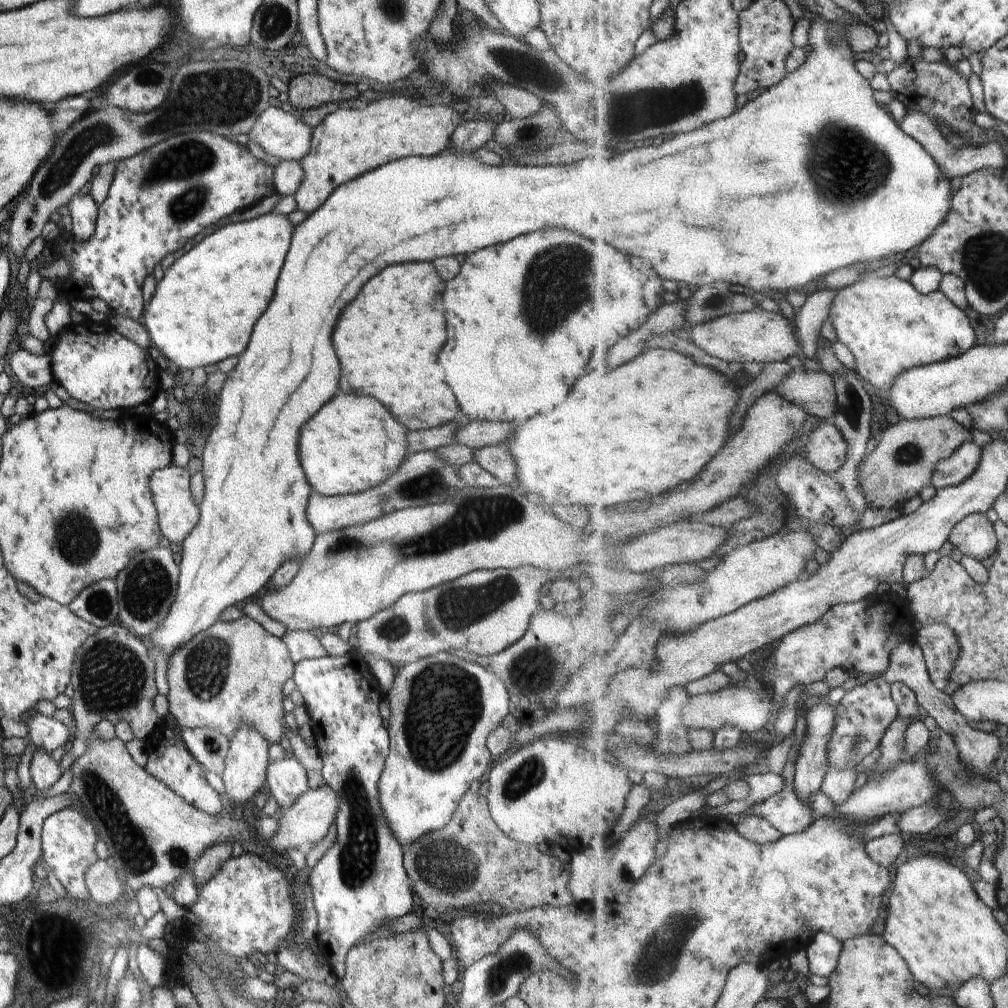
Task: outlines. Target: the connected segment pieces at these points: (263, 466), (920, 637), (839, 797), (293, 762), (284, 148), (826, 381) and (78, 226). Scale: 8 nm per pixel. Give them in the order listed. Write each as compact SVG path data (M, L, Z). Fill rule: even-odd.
M825 19L824 27L815 21L812 22L809 59L795 73L790 73L786 80L775 87L761 92L759 97L751 100L744 108L736 111L727 119L717 120L698 130L668 138L660 146L651 145L642 148L628 146L620 149L618 155L611 159L584 159L569 165L545 167L504 164L500 167L493 167L480 163L472 156L455 155L448 148L433 157L408 157L386 163L336 188L319 209L310 214L301 224L295 226L289 251L277 280L274 298L268 304L268 310L264 311L253 326L247 347L244 352L240 353L236 366L226 373L226 380L219 392L220 402L215 406L214 423L210 432L207 433L202 452L205 493L198 504L200 518L196 528L182 541L182 554L180 564L178 564L177 595L165 619L145 641L148 648L154 646L170 656L180 645L190 642L193 636L210 628L218 621L218 616L223 610L258 594L279 566L297 559L300 559L301 563L310 552L318 534L311 527L305 511L310 498L311 486L306 480L297 453L300 429L330 398L338 394L340 364L332 348L332 332L334 332L336 320L340 312L344 310L344 306L350 304L358 296L360 288L372 276L376 276L376 272L382 272L384 268L392 264L431 263L437 258L455 257L458 254L469 255L544 227L560 227L568 228L572 232L576 230L590 240L598 240L598 242L608 240L610 244L614 244L616 248L632 256L650 258L654 262L654 268L660 272L660 276L668 280L677 280L686 285L696 284L700 288L716 284L741 284L757 292L776 290L786 294L790 289L801 290L802 286L819 280L818 278L824 278L831 272L905 254L914 246L918 244L922 246L930 239L948 220L951 208L954 207L954 196L950 194L952 184L932 154L901 127L901 123L892 117L886 106L878 103L870 80L864 78L856 68L856 60L853 57L856 52L845 39L843 26L843 23L835 23L827 19ZM596 178L598 178L598 186L592 186ZM818 184L830 202L842 204L842 206L826 204L822 200L824 196L818 190Z
M936 623L923 626L916 637L934 684L946 690L963 651L957 632L947 624Z
M849 767L841 771L832 771L827 773L827 778L823 784L823 791L827 794L830 801L837 807L846 804L855 793L856 780L860 768Z
M286 757L283 760L276 760L271 762L267 766L266 782L269 794L272 794L276 799L276 802L280 809L288 808L292 806L299 796L302 796L305 792L308 792L307 770L294 757Z
M270 105L260 113L250 131L266 154L284 161L302 160L311 147L313 128L300 122L296 116Z
M801 370L789 376L776 390L788 400L801 404L810 415L831 420L837 416L836 381L828 371Z
M78 192L72 197L67 207L73 226L69 234L79 243L87 241L94 234L99 206L89 194L82 196Z

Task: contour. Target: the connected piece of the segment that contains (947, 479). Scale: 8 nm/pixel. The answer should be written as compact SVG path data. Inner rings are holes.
M972 442L964 443L955 455L937 464L933 478L936 490L955 487L967 481L980 468L983 449Z

